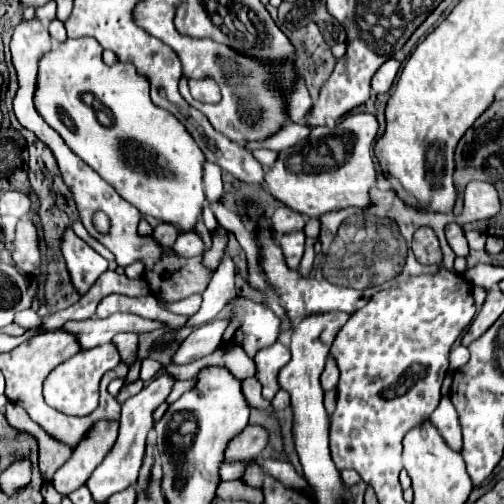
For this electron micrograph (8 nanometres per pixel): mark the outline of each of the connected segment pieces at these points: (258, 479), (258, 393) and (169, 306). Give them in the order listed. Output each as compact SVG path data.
M250 466L244 474L244 482L250 486L256 486L256 488L262 488L264 478L268 478L268 472L264 472L260 466Z
M256 377L246 378L242 381L242 392L246 401L255 408L264 410L271 405L271 402L262 398L262 385Z
M192 294L180 302L158 302L162 308L166 308L168 312L174 314L184 314L184 316L194 316L200 310L202 304L202 296L200 294Z

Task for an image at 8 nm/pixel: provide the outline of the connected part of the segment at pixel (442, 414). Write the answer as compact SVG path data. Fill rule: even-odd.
M448 396L442 398L440 406L432 412L430 422L436 426L436 430L440 430L440 436L444 438L448 448L452 448L454 452L460 452L460 446L462 446L460 422L456 418L456 410L454 410L454 406L452 406Z

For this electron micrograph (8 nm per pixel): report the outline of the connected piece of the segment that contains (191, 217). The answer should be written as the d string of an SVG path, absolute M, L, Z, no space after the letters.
M76 38L76 40L66 40L62 42L56 50L50 50L48 54L44 54L40 58L40 64L38 64L38 84L36 84L36 94L34 94L34 104L36 104L36 110L38 114L64 138L64 142L68 144L68 148L80 156L92 170L96 170L120 196L124 196L130 204L134 204L140 212L148 214L148 216L154 216L158 218L160 222L166 222L166 224L172 224L176 226L180 232L192 232L202 216L202 210L204 210L204 202L206 202L206 196L204 196L204 184L202 184L202 166L206 162L204 158L204 152L196 146L194 138L188 134L188 130L172 116L168 114L166 110L160 110L152 100L150 100L150 94L148 94L148 86L150 82L140 76L136 72L136 68L132 64L116 64L116 66L106 66L104 60L102 60L102 46L94 40L94 38Z

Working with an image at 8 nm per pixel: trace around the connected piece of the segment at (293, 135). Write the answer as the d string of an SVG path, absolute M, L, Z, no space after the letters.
M286 122L282 128L280 128L280 132L276 132L274 136L270 136L268 140L264 140L264 142L248 142L246 146L248 148L262 148L262 146L266 146L266 148L270 148L270 150L276 150L276 152L280 152L280 150L288 150L288 146L294 146L294 144L298 144L300 140L304 140L308 134L310 134L310 130L312 128L308 128L308 124L296 124L296 122Z

